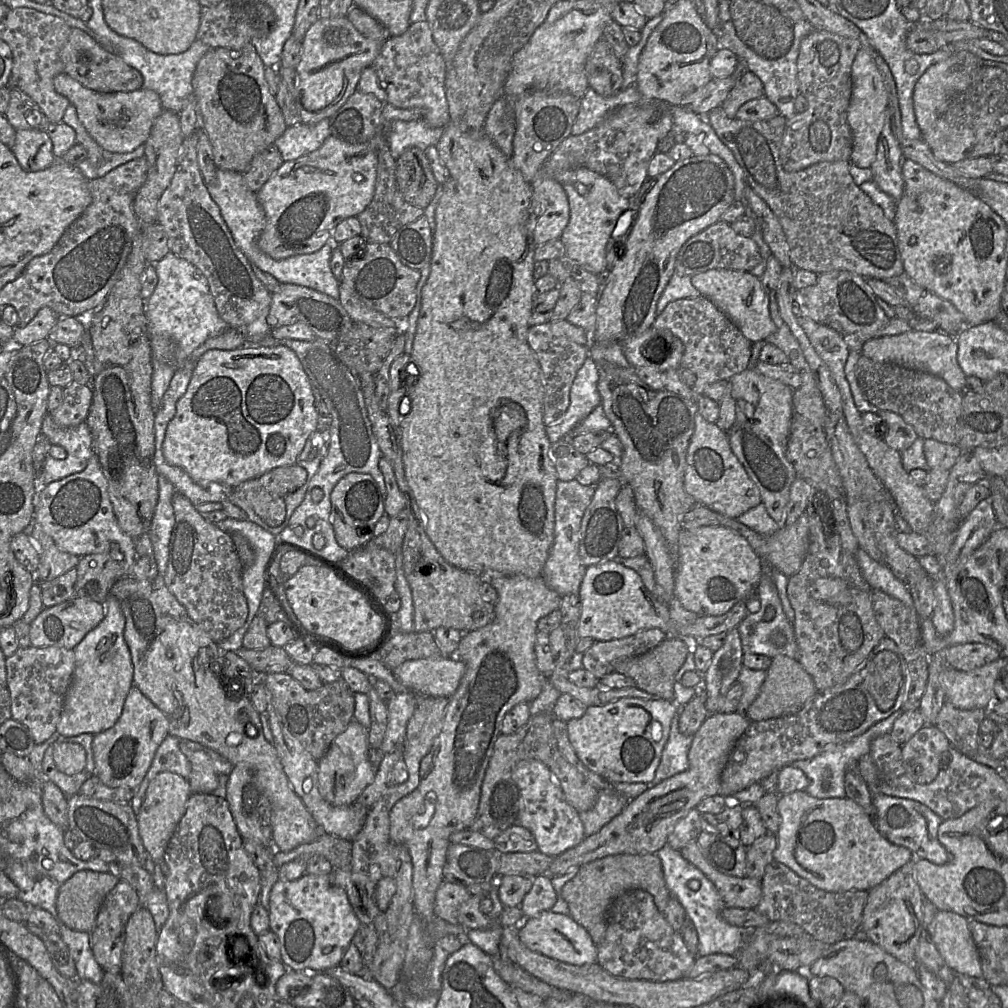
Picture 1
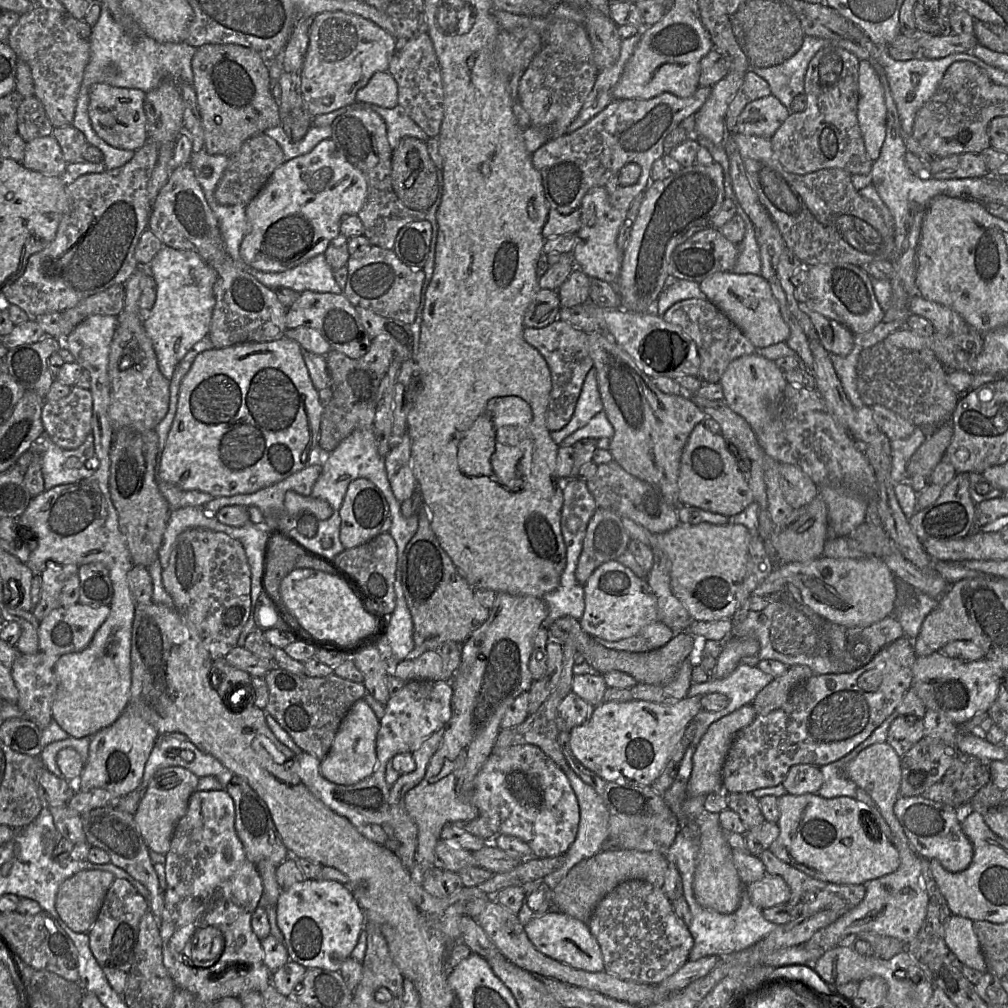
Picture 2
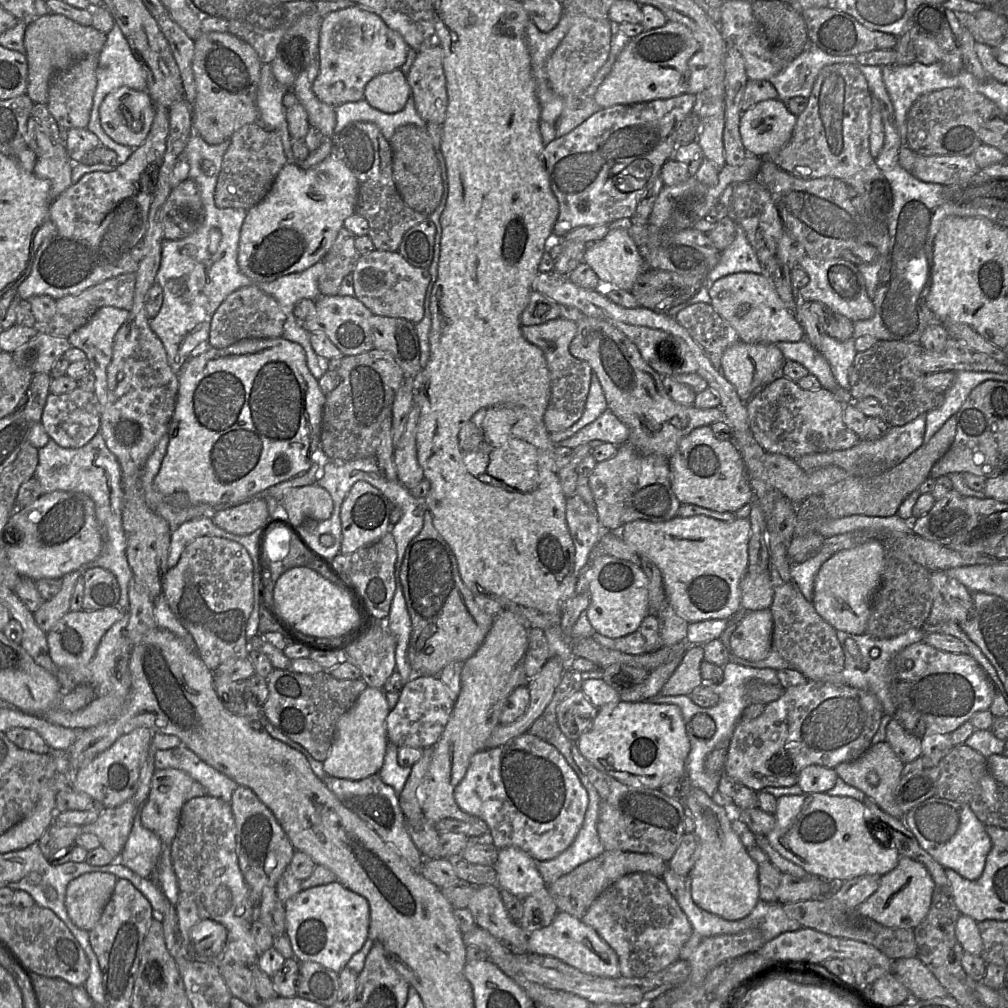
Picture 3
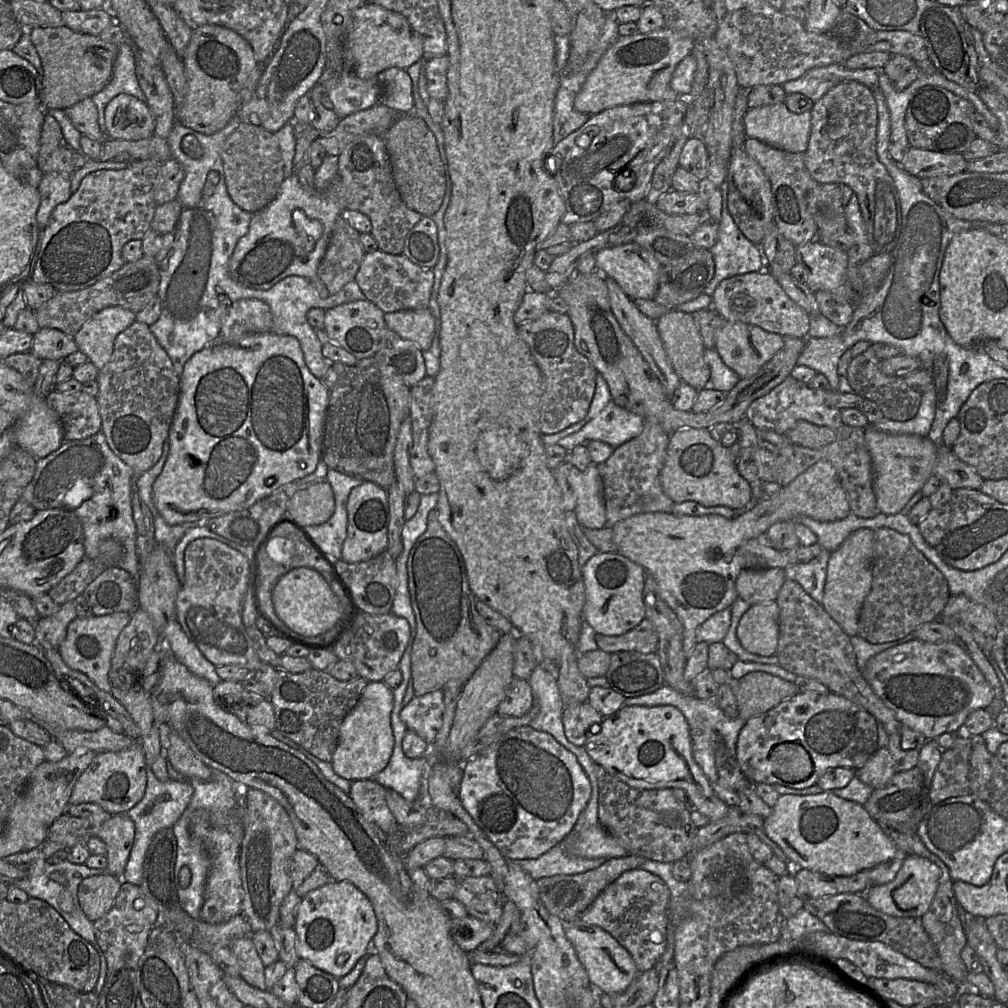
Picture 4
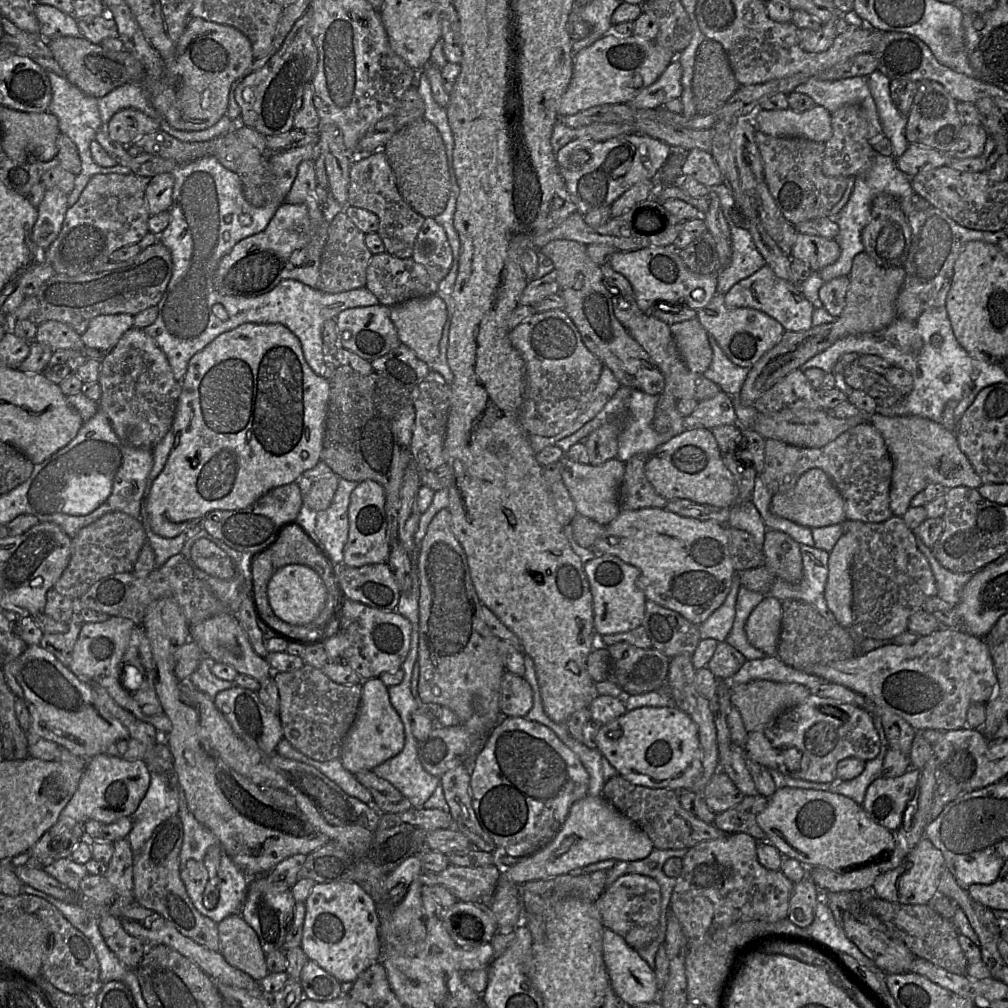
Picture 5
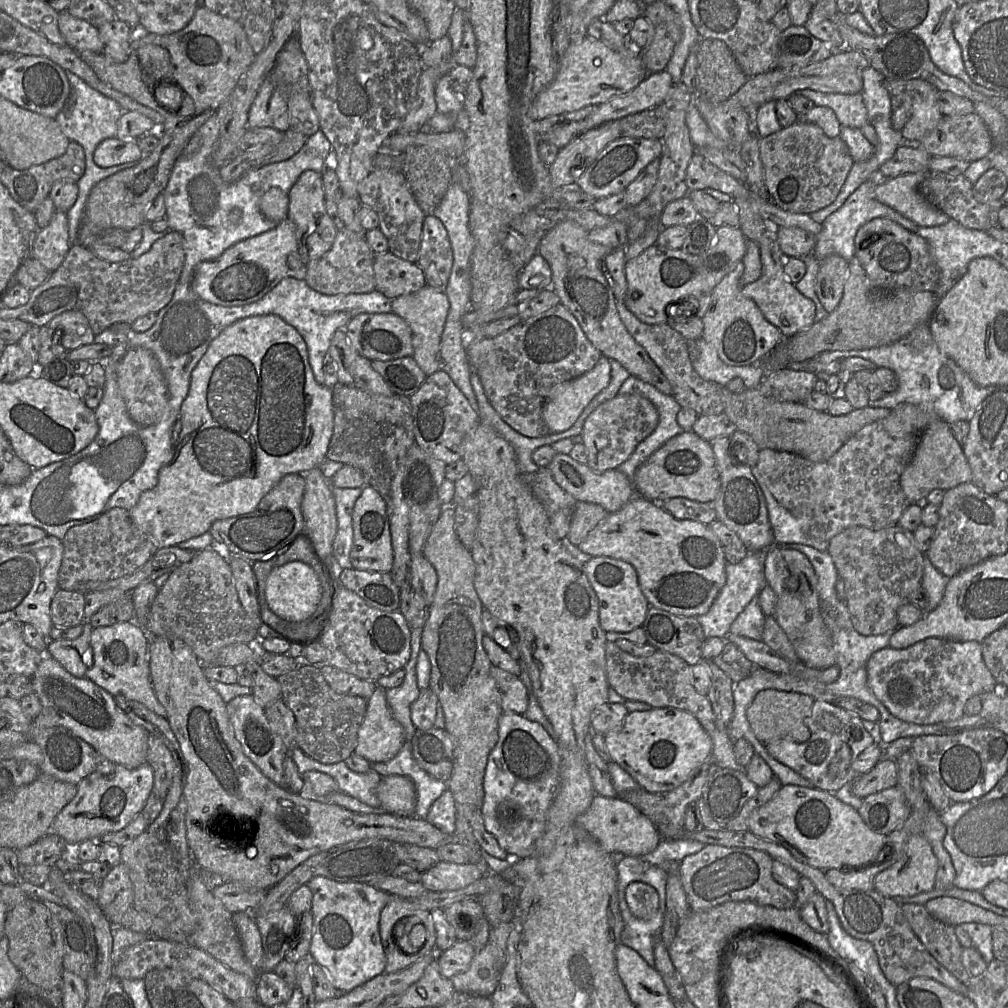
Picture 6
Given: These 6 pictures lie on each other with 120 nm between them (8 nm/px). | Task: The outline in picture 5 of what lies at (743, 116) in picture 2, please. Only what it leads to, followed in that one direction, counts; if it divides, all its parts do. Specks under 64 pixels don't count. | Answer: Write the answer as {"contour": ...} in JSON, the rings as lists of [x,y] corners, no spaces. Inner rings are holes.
{"contour":[[[815,105],[813,108],[797,112],[789,108],[783,110],[761,110],[751,116],[757,131],[776,137],[803,137],[817,142],[826,142],[832,136],[831,112],[825,107]]]}

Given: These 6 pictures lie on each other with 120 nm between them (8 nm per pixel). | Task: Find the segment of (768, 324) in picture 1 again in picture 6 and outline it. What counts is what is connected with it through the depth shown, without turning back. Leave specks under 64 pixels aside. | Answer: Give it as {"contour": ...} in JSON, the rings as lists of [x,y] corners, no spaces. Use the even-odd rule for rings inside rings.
{"contour":[[[766,222],[766,230],[758,241],[762,262],[760,277],[741,287],[741,293],[752,299],[761,310],[764,317],[775,325],[783,337],[789,337],[801,330],[809,328],[815,322],[815,303],[802,295],[795,284],[790,282],[784,273],[785,257],[777,241],[775,226]]]}

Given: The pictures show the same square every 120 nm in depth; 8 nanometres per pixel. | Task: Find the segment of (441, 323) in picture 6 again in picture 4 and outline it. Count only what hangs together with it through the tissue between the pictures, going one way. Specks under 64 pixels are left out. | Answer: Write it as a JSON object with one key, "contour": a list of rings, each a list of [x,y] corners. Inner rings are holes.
{"contour":[[[428,308],[385,313],[386,327],[400,337],[414,342],[422,351],[432,345],[435,319]]]}

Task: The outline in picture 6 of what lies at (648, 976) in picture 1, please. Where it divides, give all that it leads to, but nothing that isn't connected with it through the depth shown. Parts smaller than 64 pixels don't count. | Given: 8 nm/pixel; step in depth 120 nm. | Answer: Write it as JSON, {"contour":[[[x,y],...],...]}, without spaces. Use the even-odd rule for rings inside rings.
{"contour":[[[632,882],[625,890],[630,912],[636,918],[648,920],[658,909],[659,896],[656,889],[646,882]]]}

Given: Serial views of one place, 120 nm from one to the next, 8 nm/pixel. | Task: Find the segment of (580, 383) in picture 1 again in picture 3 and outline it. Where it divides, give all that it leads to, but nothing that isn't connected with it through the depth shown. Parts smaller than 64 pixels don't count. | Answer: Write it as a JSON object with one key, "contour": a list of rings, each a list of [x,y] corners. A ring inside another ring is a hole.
{"contour":[[[592,372],[589,392],[581,418],[570,428],[563,432],[550,433],[553,444],[561,442],[577,433],[586,425],[595,421],[607,409],[607,402],[598,377]]]}

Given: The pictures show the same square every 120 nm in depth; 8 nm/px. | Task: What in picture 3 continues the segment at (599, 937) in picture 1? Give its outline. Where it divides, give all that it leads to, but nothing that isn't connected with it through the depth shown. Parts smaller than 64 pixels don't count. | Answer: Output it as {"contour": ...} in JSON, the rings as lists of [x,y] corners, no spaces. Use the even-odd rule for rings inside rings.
{"contour":[[[605,850],[599,856],[547,885],[546,888],[558,912],[581,919],[594,900],[620,877],[632,873],[647,873],[661,878],[667,869],[667,864],[663,858],[654,854]]]}

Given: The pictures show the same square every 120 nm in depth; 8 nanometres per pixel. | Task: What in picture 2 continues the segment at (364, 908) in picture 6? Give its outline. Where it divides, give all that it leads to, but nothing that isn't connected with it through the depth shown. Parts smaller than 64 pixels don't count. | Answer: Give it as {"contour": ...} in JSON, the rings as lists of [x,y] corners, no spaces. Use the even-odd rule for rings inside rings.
{"contour":[[[305,879],[282,889],[276,914],[289,960],[307,969],[339,971],[343,962],[351,956],[365,926],[363,910],[349,887],[333,880]]]}

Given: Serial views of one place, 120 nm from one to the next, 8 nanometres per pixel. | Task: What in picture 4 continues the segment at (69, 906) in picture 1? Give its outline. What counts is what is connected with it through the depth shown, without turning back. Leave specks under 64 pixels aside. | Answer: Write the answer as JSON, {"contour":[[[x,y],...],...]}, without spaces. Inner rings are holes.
{"contour":[[[107,872],[87,877],[81,881],[77,898],[88,920],[95,922],[109,912],[122,881],[120,877]]]}

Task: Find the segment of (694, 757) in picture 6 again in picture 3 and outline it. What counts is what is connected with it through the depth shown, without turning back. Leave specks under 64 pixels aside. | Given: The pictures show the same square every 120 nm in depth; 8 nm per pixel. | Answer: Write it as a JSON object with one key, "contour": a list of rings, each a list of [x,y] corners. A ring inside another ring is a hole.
{"contour":[[[649,701],[608,703],[598,708],[591,726],[575,742],[581,755],[595,768],[628,786],[659,789],[673,779],[687,778],[686,760],[690,741],[681,709],[675,704]],[[691,784],[686,797],[686,807],[694,819],[693,834],[698,842],[698,856],[690,870],[692,900],[701,909],[726,920],[740,920],[748,916],[760,900],[758,863],[749,856],[747,848],[732,829],[731,809],[717,805],[703,790]]]}

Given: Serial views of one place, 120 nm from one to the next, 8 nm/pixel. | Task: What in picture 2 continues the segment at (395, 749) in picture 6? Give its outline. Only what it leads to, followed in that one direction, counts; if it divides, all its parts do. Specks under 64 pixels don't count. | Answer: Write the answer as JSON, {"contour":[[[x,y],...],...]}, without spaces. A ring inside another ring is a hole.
{"contour":[[[361,698],[356,701],[342,720],[327,755],[320,763],[324,778],[339,785],[353,785],[373,774],[377,765],[376,740],[380,720]]]}

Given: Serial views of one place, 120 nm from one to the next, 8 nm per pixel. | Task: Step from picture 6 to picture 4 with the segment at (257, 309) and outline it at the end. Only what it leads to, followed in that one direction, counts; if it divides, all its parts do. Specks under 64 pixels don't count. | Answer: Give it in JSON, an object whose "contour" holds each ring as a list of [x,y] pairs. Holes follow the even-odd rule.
{"contour":[[[287,276],[268,290],[253,289],[253,296],[236,296],[233,303],[241,299],[258,299],[265,302],[270,307],[273,316],[272,332],[297,338],[300,342],[306,366],[315,377],[322,379],[327,371],[329,362],[324,358],[322,353],[323,333],[316,331],[309,324],[307,320],[308,311],[312,308],[328,310],[341,304],[366,300],[366,297],[358,284],[355,281],[350,281],[335,295],[330,295],[323,299],[318,295],[316,289],[308,279],[301,276]]]}

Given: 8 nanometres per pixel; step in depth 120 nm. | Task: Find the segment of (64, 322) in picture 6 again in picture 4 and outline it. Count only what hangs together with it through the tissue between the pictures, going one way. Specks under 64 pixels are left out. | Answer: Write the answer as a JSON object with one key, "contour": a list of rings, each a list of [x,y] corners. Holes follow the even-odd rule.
{"contour":[[[40,328],[33,335],[33,342],[29,352],[43,361],[62,361],[77,351],[78,347],[74,337],[70,337],[57,329]]]}

